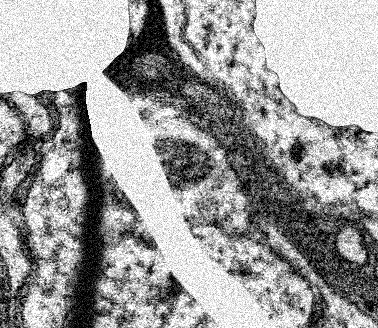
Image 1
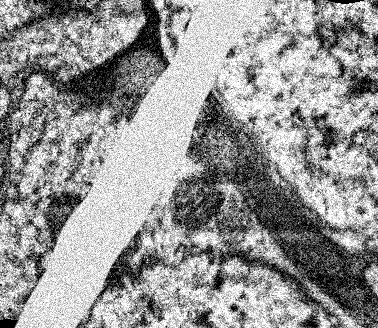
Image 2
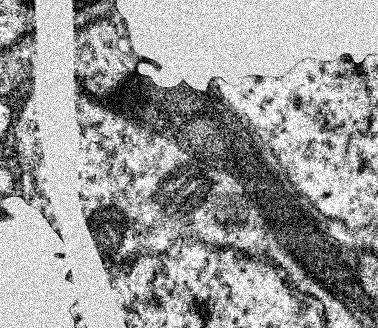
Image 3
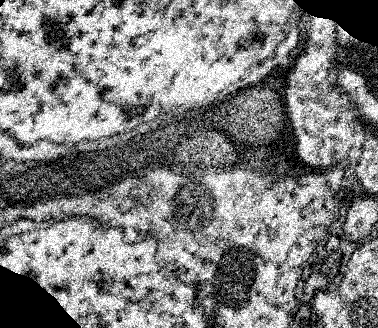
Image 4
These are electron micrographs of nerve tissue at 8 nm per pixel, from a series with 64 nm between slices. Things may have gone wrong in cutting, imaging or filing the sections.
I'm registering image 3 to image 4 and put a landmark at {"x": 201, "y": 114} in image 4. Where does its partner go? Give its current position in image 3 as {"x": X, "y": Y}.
{"x": 221, "y": 113}

